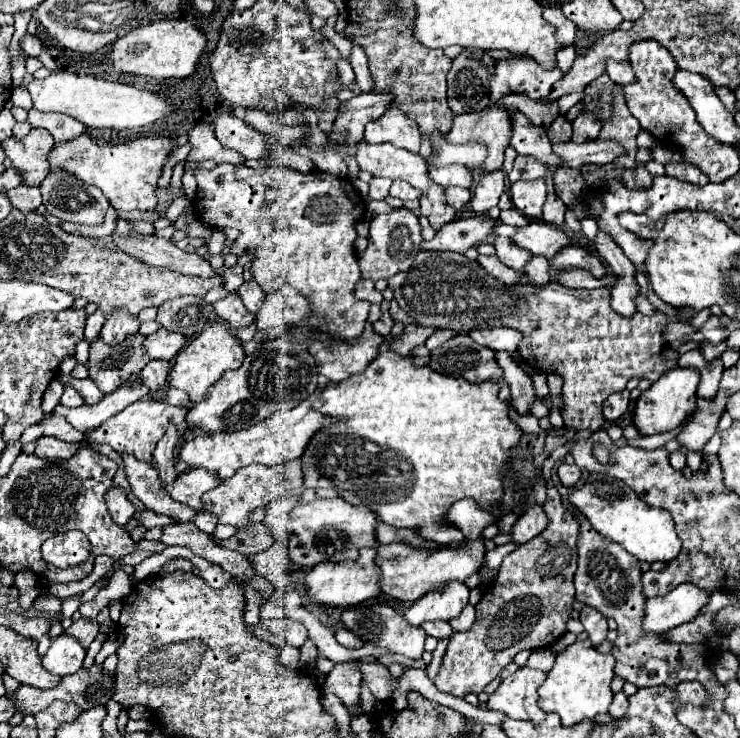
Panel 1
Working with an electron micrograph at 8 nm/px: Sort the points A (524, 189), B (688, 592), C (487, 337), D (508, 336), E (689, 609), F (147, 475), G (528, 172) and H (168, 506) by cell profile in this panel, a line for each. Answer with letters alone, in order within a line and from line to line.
A
B E
C D
F H
G

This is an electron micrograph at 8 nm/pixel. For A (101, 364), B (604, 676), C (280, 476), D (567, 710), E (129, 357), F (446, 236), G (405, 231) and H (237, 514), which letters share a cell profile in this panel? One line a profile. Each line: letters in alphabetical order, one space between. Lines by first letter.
A E
B D
C H
F
G

